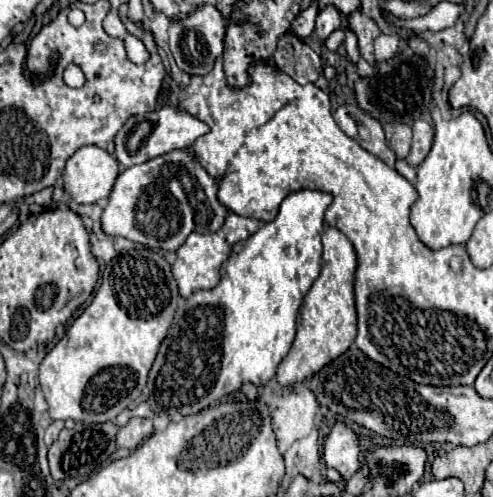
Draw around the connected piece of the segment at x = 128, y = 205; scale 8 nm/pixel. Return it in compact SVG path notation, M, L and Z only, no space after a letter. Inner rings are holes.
M172 151L164 157L154 157L152 161L146 161L144 165L134 165L132 169L126 169L116 179L116 185L110 193L110 203L102 213L102 229L106 235L112 237L124 237L134 243L142 243L150 249L164 249L164 251L176 251L190 233L216 233L222 229L228 209L218 201L218 189L220 179L212 177L202 163L198 161L194 151ZM180 171L188 171L192 179L190 191L180 181Z

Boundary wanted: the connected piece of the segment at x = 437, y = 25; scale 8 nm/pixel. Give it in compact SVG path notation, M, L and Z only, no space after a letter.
M438 3L428 15L424 17L416 17L416 19L394 19L394 27L402 29L402 31L442 31L446 27L452 27L460 13L462 13L464 5L454 5L454 3Z

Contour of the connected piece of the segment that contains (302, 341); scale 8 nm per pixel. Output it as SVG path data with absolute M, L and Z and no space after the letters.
M328 227L322 233L322 269L312 289L302 301L298 315L298 331L292 343L290 353L282 359L276 379L280 385L298 385L312 379L328 363L348 351L356 337L356 307L354 307L354 271L356 271L356 253L352 243L336 227Z

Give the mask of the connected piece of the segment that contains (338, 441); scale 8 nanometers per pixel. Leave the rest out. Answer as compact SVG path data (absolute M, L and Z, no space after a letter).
M336 421L326 437L323 447L324 463L334 467L348 481L360 469L358 435L344 421Z

